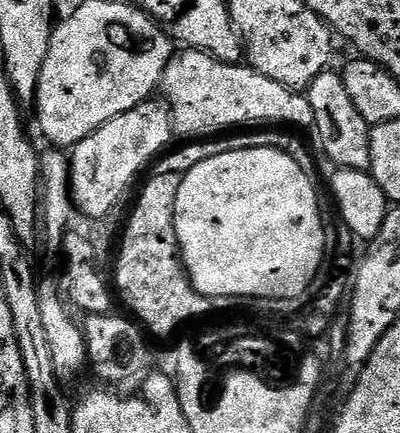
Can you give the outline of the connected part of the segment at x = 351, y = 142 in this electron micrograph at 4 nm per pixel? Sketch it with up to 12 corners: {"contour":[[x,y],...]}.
{"contour":[[340,71],[307,90],[337,168],[372,169],[370,125]]}

